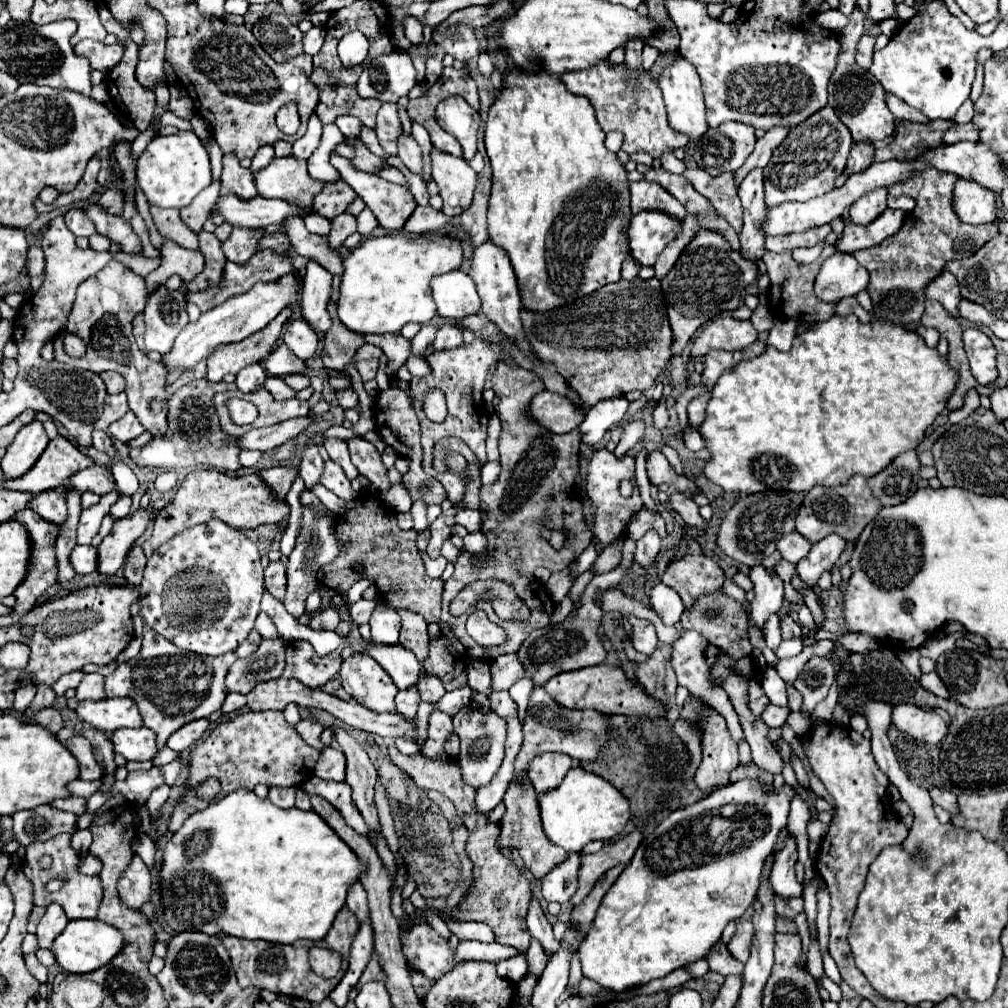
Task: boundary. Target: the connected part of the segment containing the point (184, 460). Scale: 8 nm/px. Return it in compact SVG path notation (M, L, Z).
M193 380L179 388L169 398L169 430L163 438L151 438L149 444L143 448L131 448L129 456L137 466L149 466L149 468L163 468L163 470L183 470L183 468L217 468L217 470L237 470L239 464L239 452L235 442L231 442L231 436L227 436L221 426L219 418L213 408L213 394L217 390L229 390L235 388L235 384L211 384L209 380Z

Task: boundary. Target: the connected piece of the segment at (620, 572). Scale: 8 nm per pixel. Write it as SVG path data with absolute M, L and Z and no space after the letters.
M625 538L623 544L623 562L613 568L611 572L599 574L591 580L591 584L587 586L587 590L581 596L581 604L577 608L575 616L569 616L565 622L557 624L557 626L549 626L543 630L535 630L529 634L529 638L521 644L519 648L519 660L525 664L525 670L529 674L529 678L533 680L535 686L543 686L549 678L561 674L561 672L569 672L569 670L579 670L585 666L595 666L605 662L607 658L607 650L603 648L603 642L597 636L597 628L601 624L601 608L595 604L595 594L616 586L623 580L625 574L629 574L631 570L631 560L633 560L633 552L635 552L635 542L631 538Z

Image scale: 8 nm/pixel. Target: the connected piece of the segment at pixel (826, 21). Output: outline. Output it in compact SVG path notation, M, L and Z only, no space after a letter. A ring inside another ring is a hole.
M827 10L827 12L819 12L817 20L815 20L821 28L829 28L829 30L841 30L845 28L845 24L849 24L849 16L841 14L839 10Z

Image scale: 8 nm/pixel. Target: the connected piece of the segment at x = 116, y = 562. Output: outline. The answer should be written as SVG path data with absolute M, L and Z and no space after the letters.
M139 508L135 514L129 514L121 520L115 520L113 530L105 540L99 544L99 566L101 574L113 576L119 568L123 568L129 550L133 548L135 540L139 540L149 524L149 510Z

